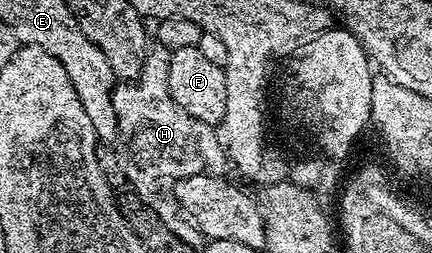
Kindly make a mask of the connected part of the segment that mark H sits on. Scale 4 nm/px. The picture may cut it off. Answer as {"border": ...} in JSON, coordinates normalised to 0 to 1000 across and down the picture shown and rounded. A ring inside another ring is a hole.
{"border":[[[368,174],[354,178],[333,217],[322,308],[310,332],[278,332],[259,360],[264,458],[273,458],[273,522],[264,589],[282,680],[296,700],[296,735],[338,806],[361,806],[370,767],[405,755],[412,711],[431,711],[451,688],[516,692],[523,621],[514,569],[495,542],[493,502],[449,474],[421,427],[403,411],[394,379],[394,221],[398,202]]]}

